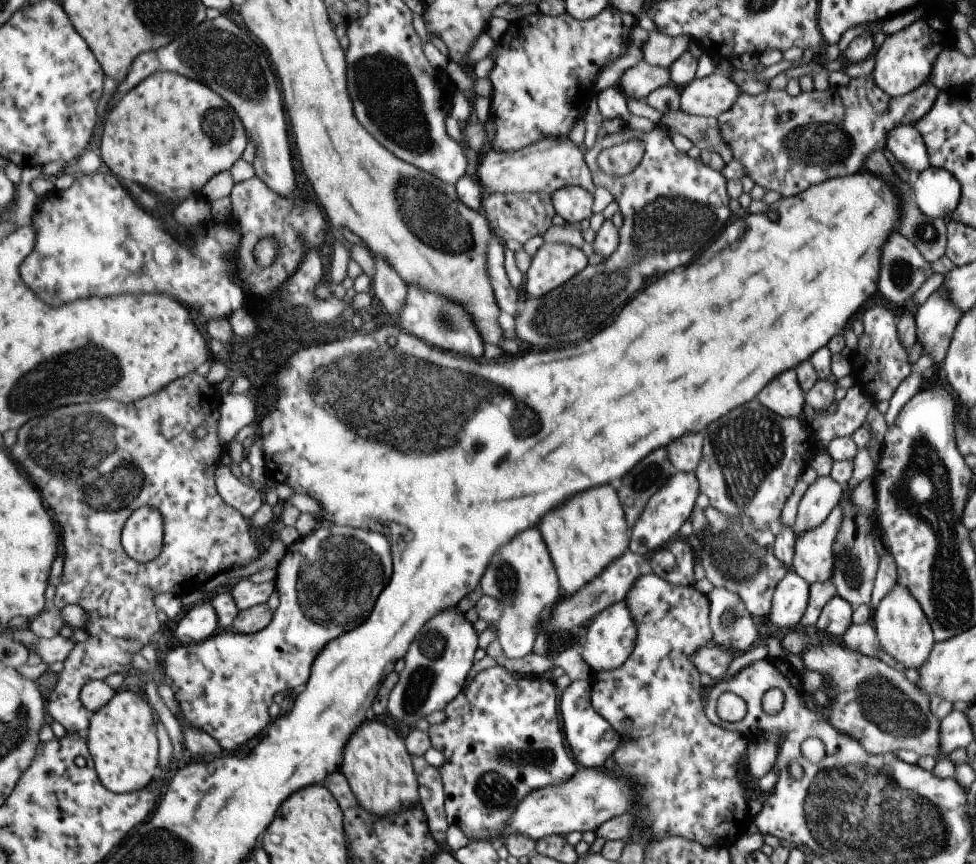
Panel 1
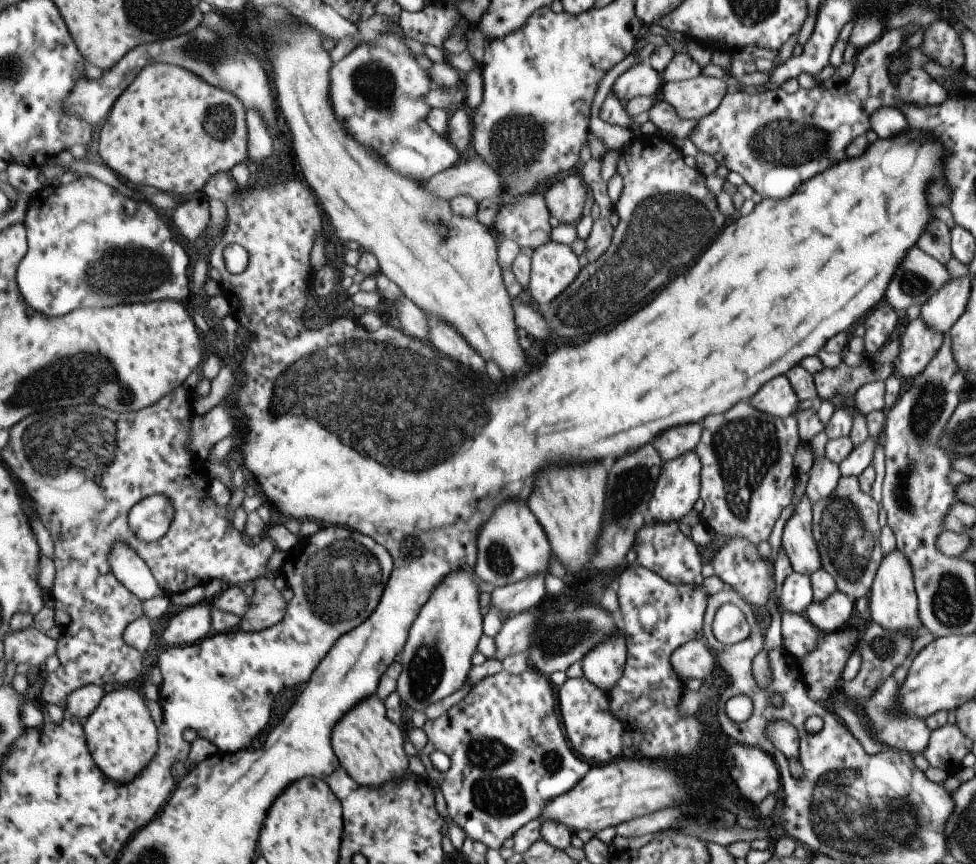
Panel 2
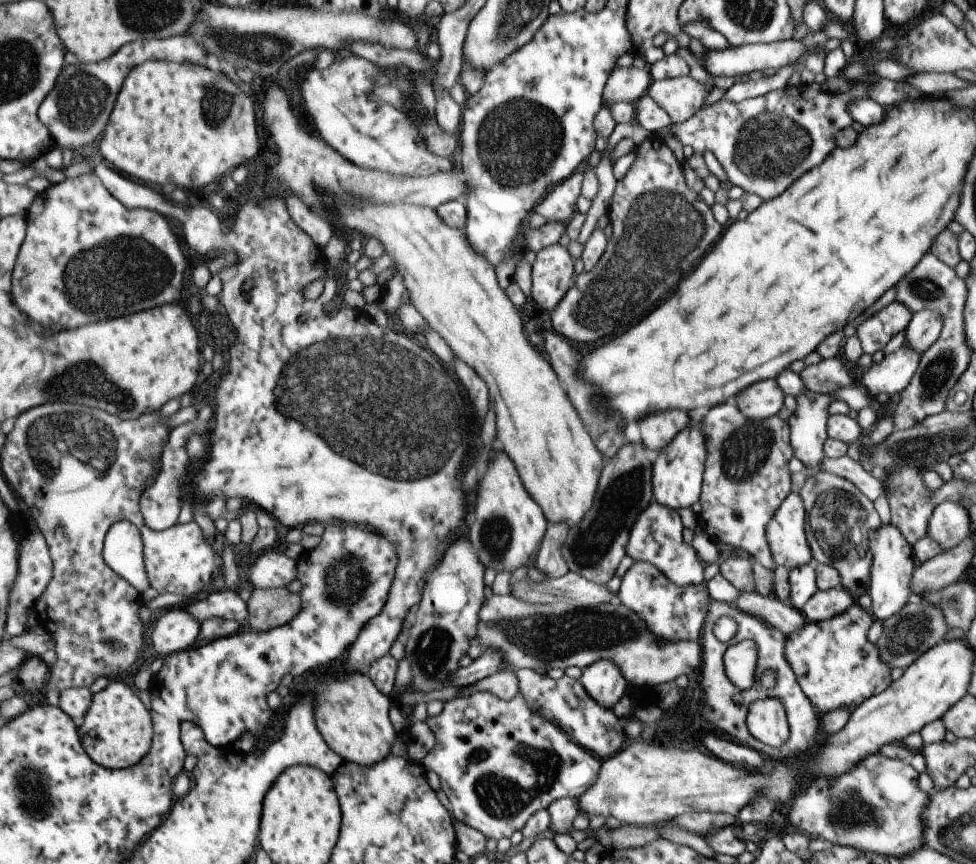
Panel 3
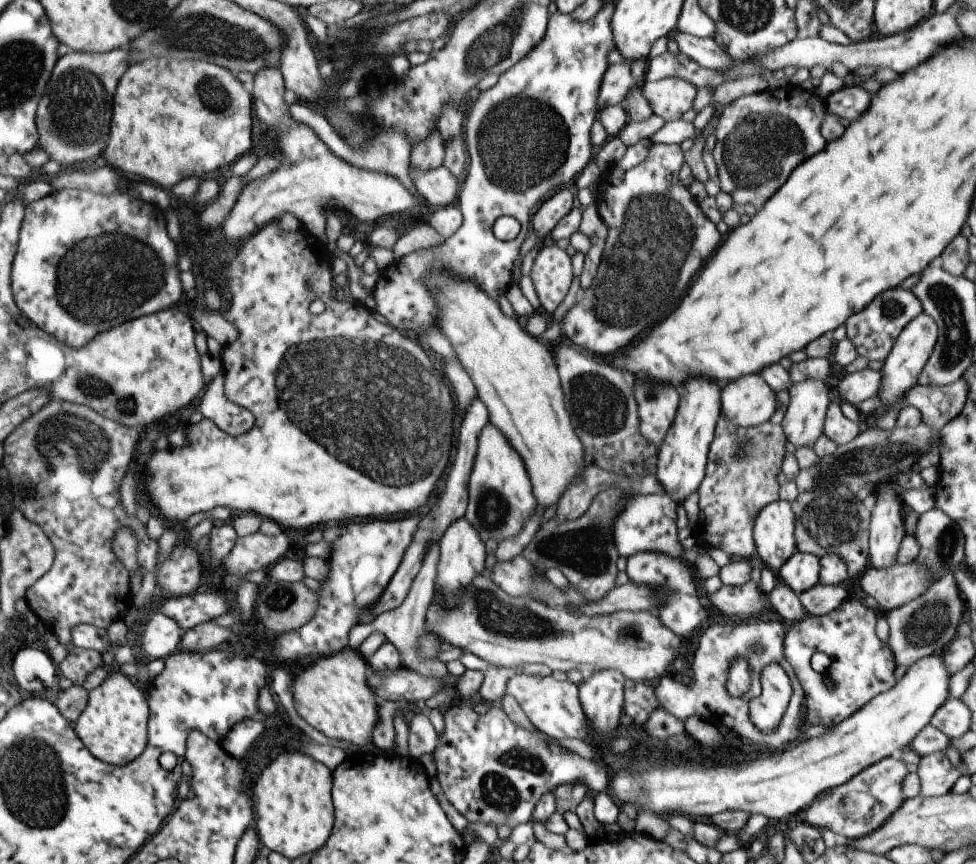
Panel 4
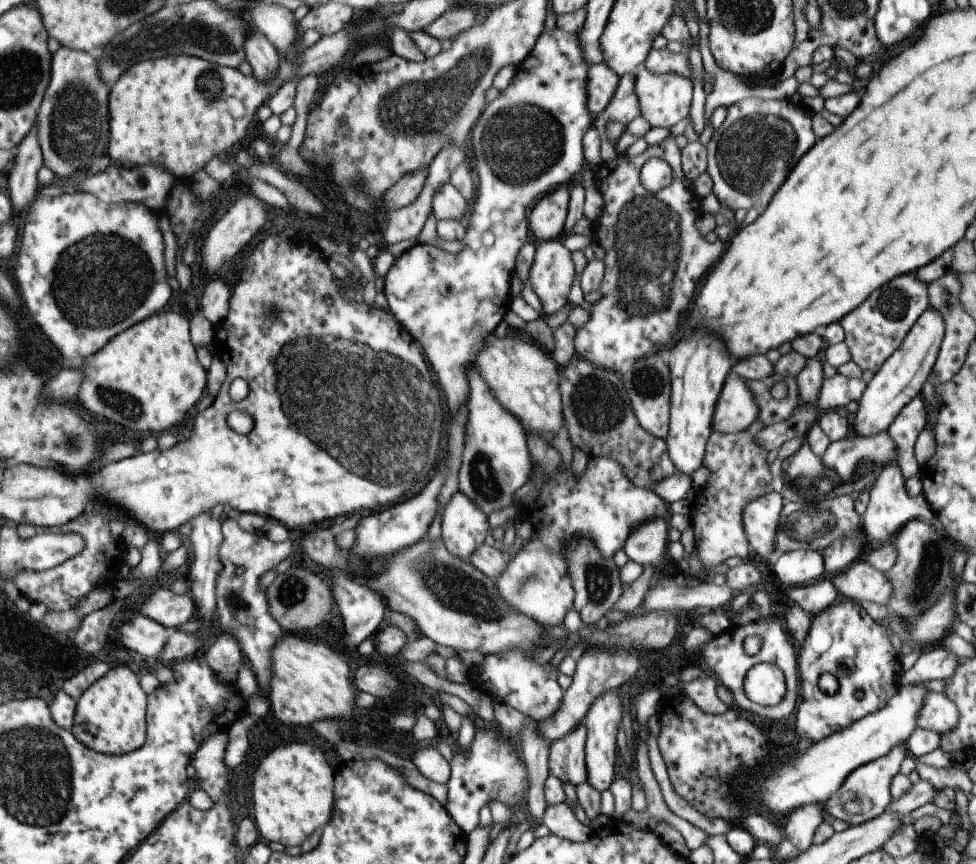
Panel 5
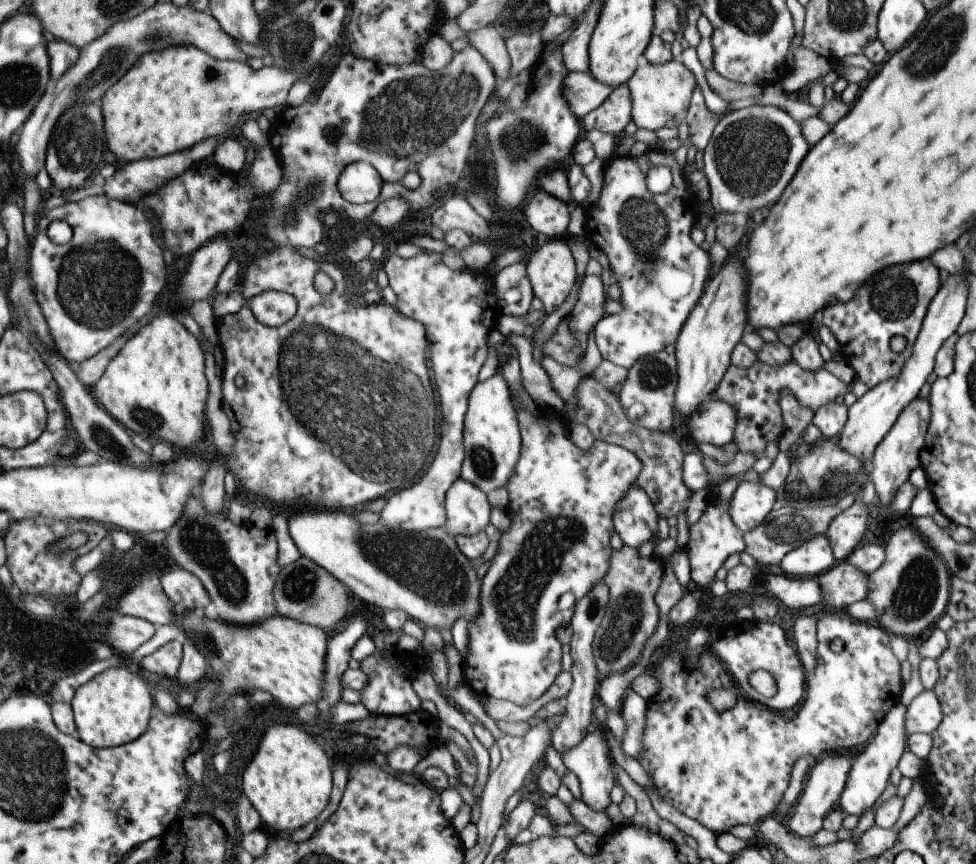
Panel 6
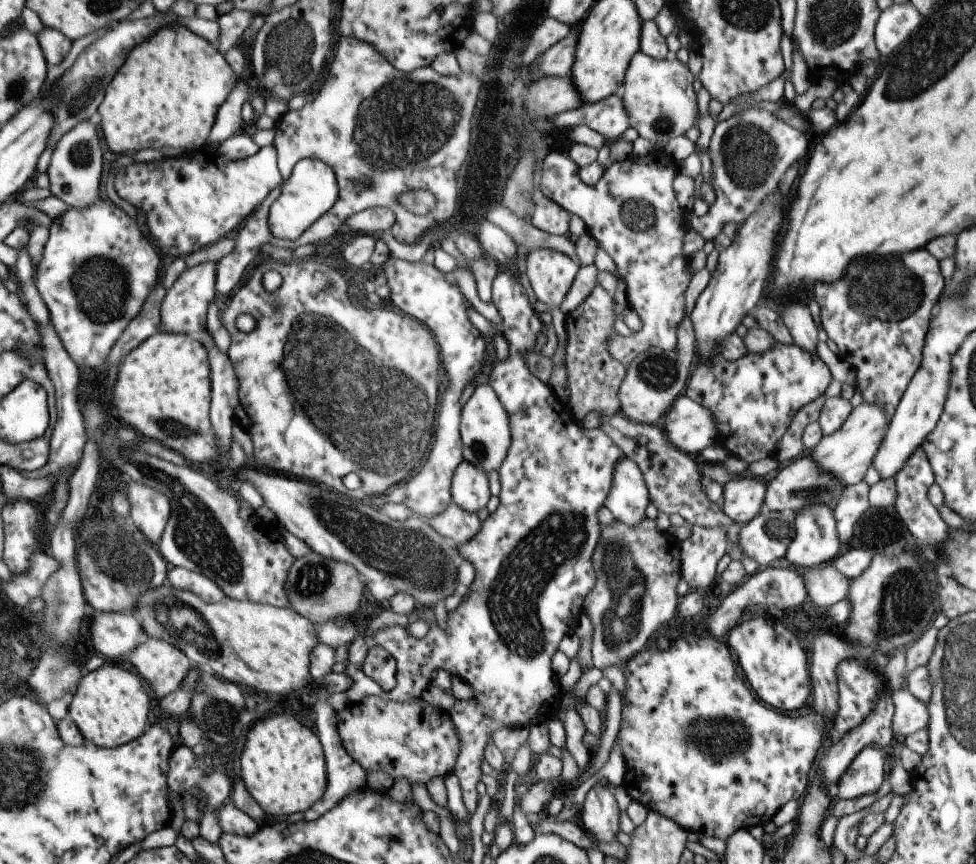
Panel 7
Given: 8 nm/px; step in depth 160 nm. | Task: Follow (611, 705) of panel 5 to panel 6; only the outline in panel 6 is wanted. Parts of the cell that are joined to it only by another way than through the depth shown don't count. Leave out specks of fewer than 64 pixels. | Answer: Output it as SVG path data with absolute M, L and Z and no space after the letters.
M595 730L585 735L581 742L573 748L562 752L560 759L566 769L571 769L579 783L580 799L593 812L603 813L605 808L611 803L609 801L609 791L613 785L617 784L619 775L610 770L610 752L604 739L604 730Z

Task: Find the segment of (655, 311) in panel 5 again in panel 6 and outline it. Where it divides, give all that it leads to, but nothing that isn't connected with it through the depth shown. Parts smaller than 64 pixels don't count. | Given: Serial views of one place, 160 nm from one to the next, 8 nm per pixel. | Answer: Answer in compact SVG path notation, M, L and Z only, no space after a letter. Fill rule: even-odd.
M647 148L644 154L636 157L625 154L606 160L599 198L593 203L593 212L586 214L584 237L605 253L613 280L619 286L619 303L623 307L619 314L603 316L597 321L592 328L593 340L604 362L619 365L624 369L629 369L637 359L674 344L687 314L701 296L703 282L708 275L708 253L695 246L690 237L697 214L697 202L691 187L683 179L682 167L677 165L672 154L673 152L663 149ZM657 165L667 167L672 174L671 186L661 194L649 192L645 184L647 171Z

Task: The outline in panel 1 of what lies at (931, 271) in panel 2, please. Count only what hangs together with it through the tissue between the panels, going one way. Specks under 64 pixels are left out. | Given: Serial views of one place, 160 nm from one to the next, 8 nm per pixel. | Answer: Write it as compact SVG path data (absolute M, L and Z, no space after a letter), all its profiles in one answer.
M893 232L893 238L889 238L889 242L885 242L885 246L881 248L881 270L879 270L879 280L877 280L877 296L900 310L930 274L931 266L923 260L917 248L903 236Z

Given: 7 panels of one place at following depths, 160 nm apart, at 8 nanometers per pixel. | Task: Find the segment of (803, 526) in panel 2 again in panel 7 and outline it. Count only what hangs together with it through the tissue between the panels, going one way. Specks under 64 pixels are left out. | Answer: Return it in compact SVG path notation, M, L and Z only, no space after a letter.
M753 476L737 477L722 486L721 510L735 523L744 525L757 513L763 512L766 485Z

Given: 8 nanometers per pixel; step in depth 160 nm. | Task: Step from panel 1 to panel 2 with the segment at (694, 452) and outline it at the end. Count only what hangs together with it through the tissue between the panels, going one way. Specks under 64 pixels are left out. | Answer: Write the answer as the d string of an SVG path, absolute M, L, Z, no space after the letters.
M685 424L685 426L675 426L669 428L653 438L653 448L661 458L662 463L677 458L685 452L691 452L697 446L701 426L699 424Z

